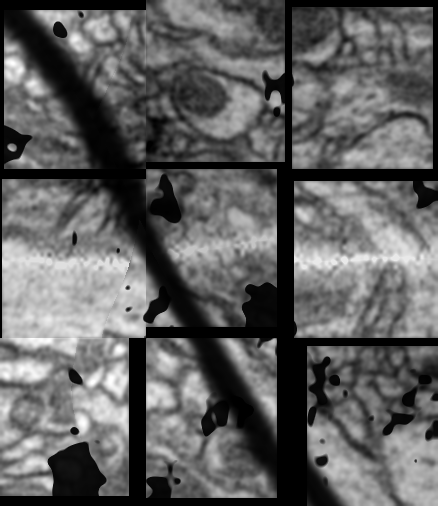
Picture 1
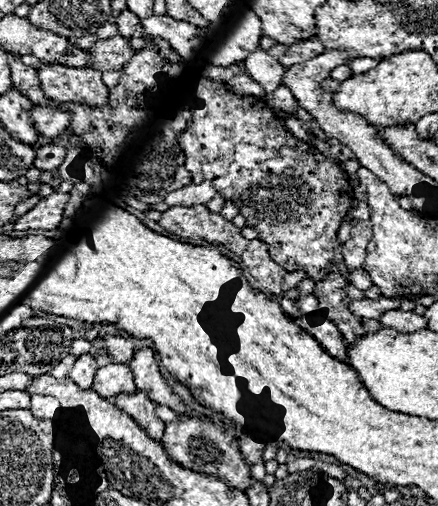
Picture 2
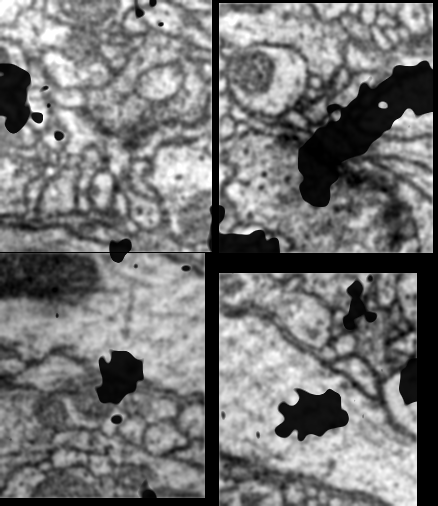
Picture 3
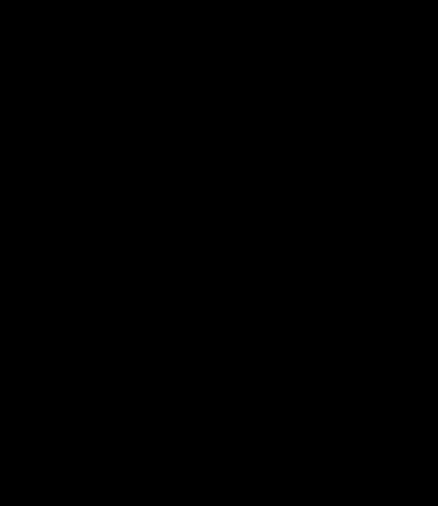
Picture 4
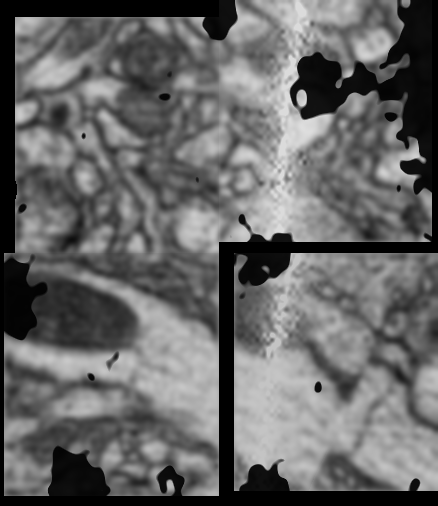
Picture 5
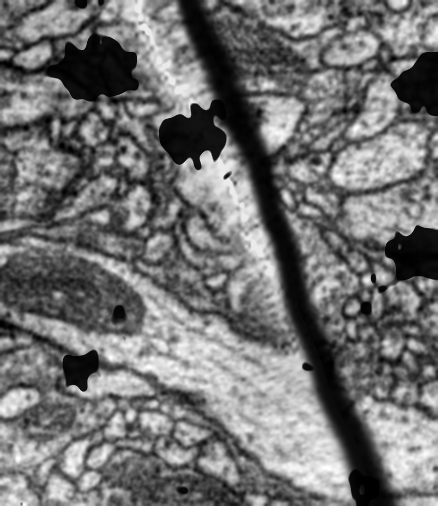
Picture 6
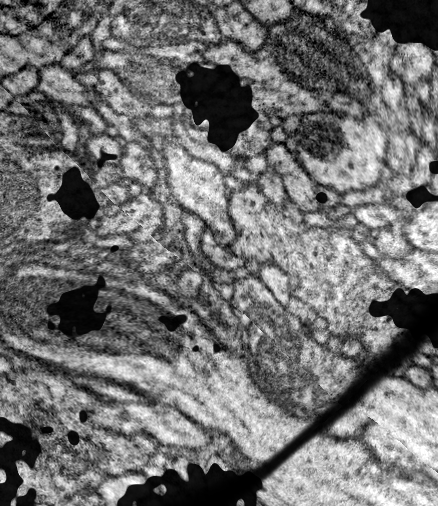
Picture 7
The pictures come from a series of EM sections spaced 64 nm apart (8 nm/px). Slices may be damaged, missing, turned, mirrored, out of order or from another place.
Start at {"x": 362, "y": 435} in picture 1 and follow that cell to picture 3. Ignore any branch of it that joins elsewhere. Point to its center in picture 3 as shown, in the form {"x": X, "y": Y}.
{"x": 359, "y": 372}

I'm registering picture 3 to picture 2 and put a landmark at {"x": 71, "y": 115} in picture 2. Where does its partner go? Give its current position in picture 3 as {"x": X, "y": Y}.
{"x": 80, "y": 100}

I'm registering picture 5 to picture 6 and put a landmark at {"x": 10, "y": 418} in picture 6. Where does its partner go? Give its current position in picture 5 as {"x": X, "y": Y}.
{"x": 9, "y": 442}

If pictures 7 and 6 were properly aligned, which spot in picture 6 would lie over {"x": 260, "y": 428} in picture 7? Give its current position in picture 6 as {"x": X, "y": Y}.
{"x": 249, "y": 377}

